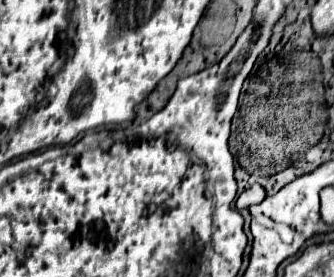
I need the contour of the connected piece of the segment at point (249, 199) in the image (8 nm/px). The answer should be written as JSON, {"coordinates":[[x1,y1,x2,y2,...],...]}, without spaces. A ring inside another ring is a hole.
{"coordinates":[[253,185,249,189,245,189,239,199,237,199,237,209,247,209,255,203,261,203,265,199,265,189,261,185]]}

